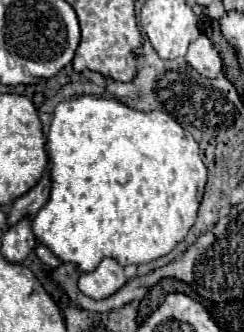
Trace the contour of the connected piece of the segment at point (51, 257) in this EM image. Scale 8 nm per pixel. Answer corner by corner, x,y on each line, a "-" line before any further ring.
37,244
37,246
35,246
35,254
37,254
37,258
39,258
43,264
47,264
47,266
51,266
51,268
55,268
55,266
61,264
61,260
55,258
55,254
51,254
51,250
49,250
47,246
43,246
43,244

